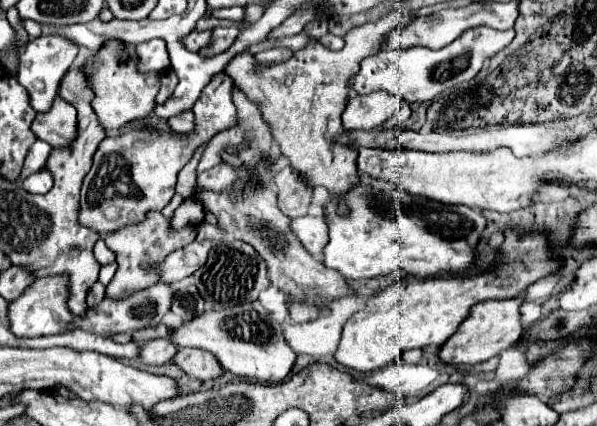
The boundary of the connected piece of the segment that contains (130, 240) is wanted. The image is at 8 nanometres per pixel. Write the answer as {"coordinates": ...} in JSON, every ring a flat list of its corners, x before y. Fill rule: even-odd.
{"coordinates":[[148,212,148,216,142,222,124,226,118,232,108,232,104,236,104,240,106,240,106,246,112,252,116,252,118,270,116,270,112,282,106,286,106,296,114,298,114,300,124,300,124,298,132,296,134,292,156,284,158,276,154,276,154,272,142,272,142,262,156,264,156,260,162,260,170,252,174,252,178,248,184,248,194,238,196,238,196,228,194,226,188,226,188,228,178,230,178,232,172,232,170,224,168,224,168,218,164,218,160,212]]}

